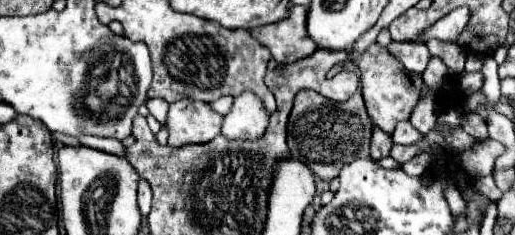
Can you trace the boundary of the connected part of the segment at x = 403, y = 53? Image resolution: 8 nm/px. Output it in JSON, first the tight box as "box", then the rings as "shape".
{"box":[387,41,429,75],"shape":[[[391,41],[387,49],[389,49],[389,53],[397,55],[397,59],[401,59],[405,69],[423,75],[425,67],[429,63],[429,51],[423,43],[397,43],[397,41]]]}

